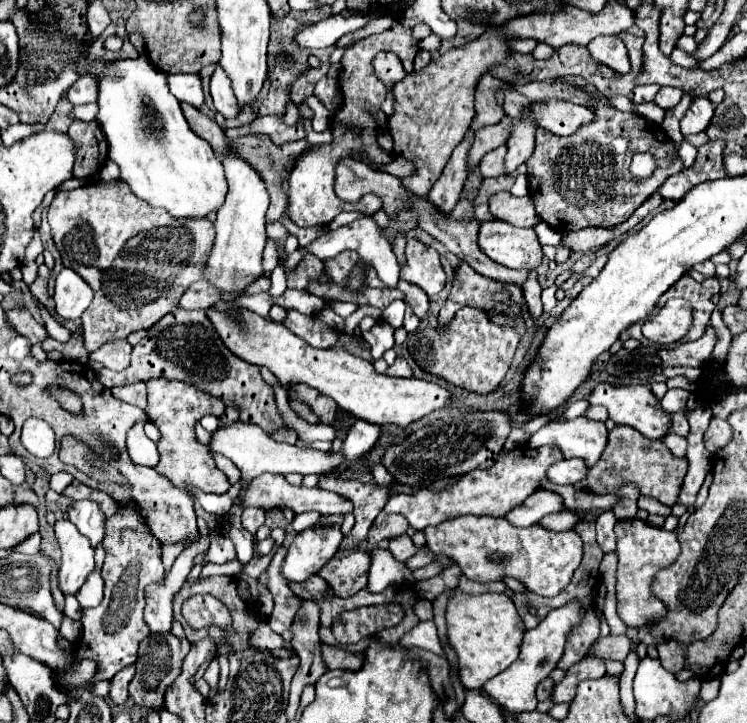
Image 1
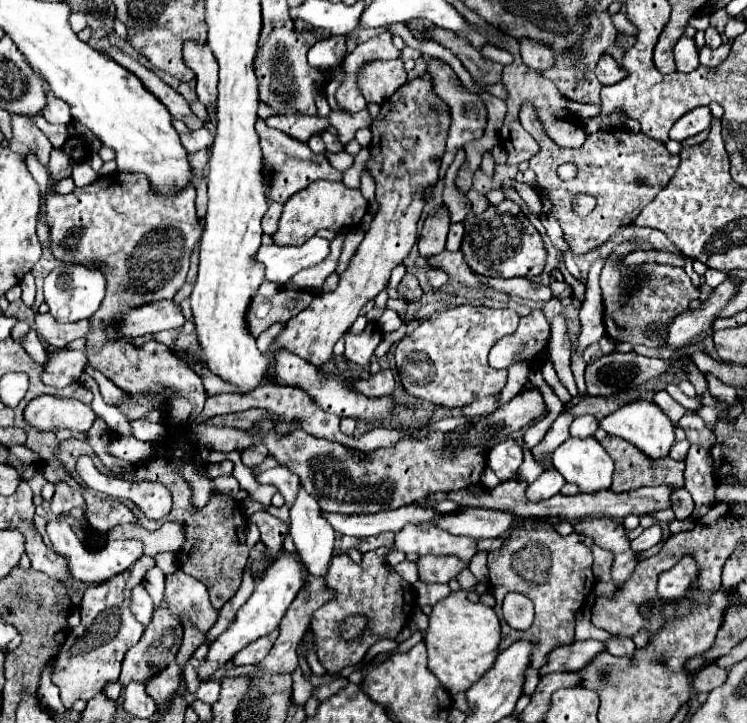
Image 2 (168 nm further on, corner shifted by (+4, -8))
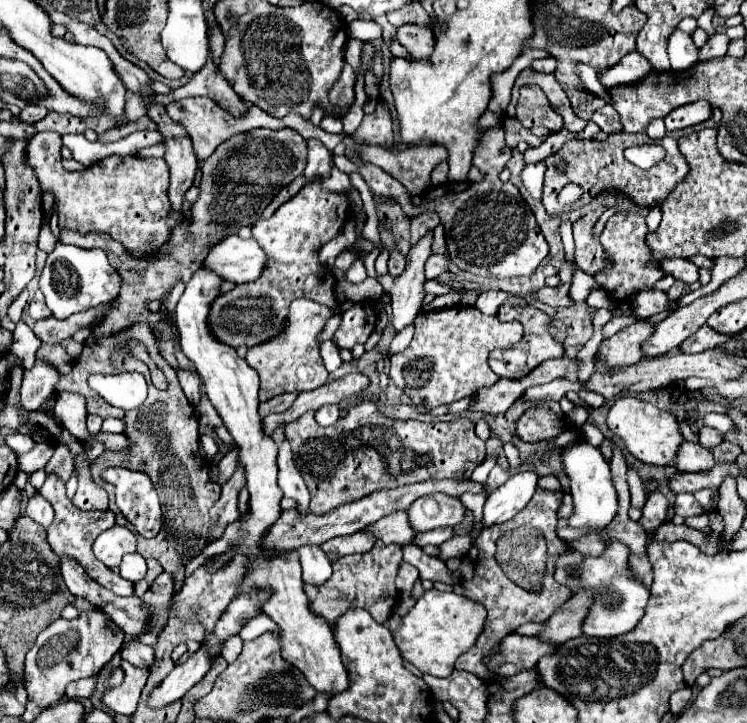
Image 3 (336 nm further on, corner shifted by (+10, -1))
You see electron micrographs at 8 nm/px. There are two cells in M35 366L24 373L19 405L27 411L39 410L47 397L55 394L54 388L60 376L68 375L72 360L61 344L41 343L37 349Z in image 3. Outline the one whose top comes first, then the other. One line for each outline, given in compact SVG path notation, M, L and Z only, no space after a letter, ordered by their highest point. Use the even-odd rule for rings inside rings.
M41 343L37 349L35 358L56 369L59 376L68 375L72 369L72 360L66 353L66 349L61 344Z
M36 360L35 366L24 373L21 383L19 405L27 411L39 410L47 402L47 397L55 394L59 373L51 366Z

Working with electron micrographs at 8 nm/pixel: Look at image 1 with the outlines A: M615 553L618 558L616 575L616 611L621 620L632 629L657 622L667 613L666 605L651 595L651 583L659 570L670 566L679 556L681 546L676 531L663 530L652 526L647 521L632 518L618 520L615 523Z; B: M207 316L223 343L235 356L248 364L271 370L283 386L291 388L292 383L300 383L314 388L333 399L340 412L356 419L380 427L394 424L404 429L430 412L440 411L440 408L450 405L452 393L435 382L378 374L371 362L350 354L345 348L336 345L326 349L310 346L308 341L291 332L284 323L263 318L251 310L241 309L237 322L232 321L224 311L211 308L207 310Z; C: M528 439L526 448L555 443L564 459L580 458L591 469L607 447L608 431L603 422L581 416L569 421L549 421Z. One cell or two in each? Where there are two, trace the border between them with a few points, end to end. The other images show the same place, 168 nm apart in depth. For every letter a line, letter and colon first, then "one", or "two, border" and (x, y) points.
A: one
B: one
C: one

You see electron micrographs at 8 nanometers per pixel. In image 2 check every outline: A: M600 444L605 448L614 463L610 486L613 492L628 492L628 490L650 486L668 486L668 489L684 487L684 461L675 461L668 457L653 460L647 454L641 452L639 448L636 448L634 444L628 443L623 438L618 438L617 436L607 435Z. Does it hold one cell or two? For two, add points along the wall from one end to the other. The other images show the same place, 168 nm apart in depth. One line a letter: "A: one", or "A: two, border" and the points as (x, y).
A: one

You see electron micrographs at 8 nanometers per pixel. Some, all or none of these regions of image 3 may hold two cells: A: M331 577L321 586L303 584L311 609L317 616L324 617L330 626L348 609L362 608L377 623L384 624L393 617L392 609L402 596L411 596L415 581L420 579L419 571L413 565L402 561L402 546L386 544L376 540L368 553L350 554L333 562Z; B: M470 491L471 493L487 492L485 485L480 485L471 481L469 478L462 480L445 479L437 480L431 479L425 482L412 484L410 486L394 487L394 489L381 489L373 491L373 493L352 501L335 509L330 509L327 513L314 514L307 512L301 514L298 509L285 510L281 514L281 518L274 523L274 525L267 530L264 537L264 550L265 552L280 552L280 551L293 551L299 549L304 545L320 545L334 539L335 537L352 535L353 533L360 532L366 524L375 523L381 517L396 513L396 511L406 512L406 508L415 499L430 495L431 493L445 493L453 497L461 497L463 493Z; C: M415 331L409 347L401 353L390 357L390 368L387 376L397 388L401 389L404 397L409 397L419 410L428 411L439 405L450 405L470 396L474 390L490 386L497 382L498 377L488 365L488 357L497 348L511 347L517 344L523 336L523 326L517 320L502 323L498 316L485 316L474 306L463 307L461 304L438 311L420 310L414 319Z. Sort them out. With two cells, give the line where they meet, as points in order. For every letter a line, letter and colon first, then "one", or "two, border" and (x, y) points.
A: two, border (402, 561), (398, 566), (394, 581), (395, 587), (401, 594)
B: one
C: one

